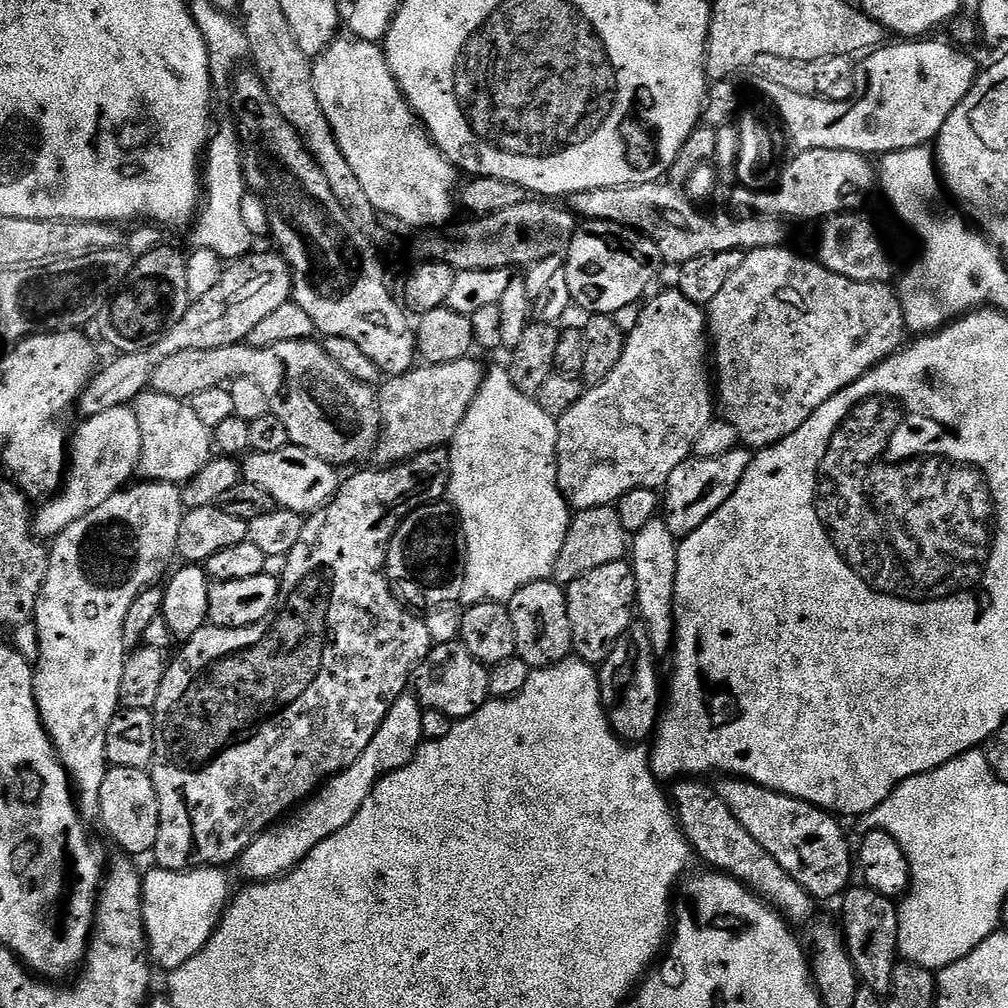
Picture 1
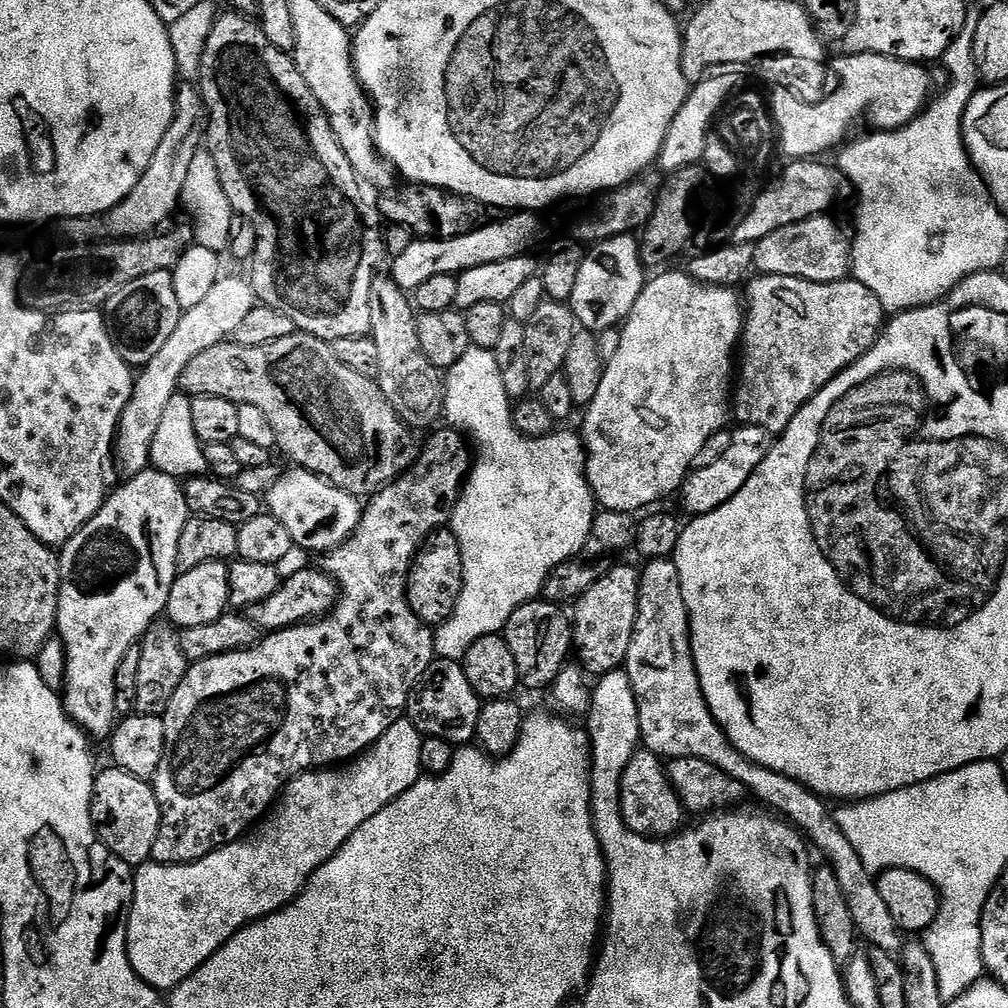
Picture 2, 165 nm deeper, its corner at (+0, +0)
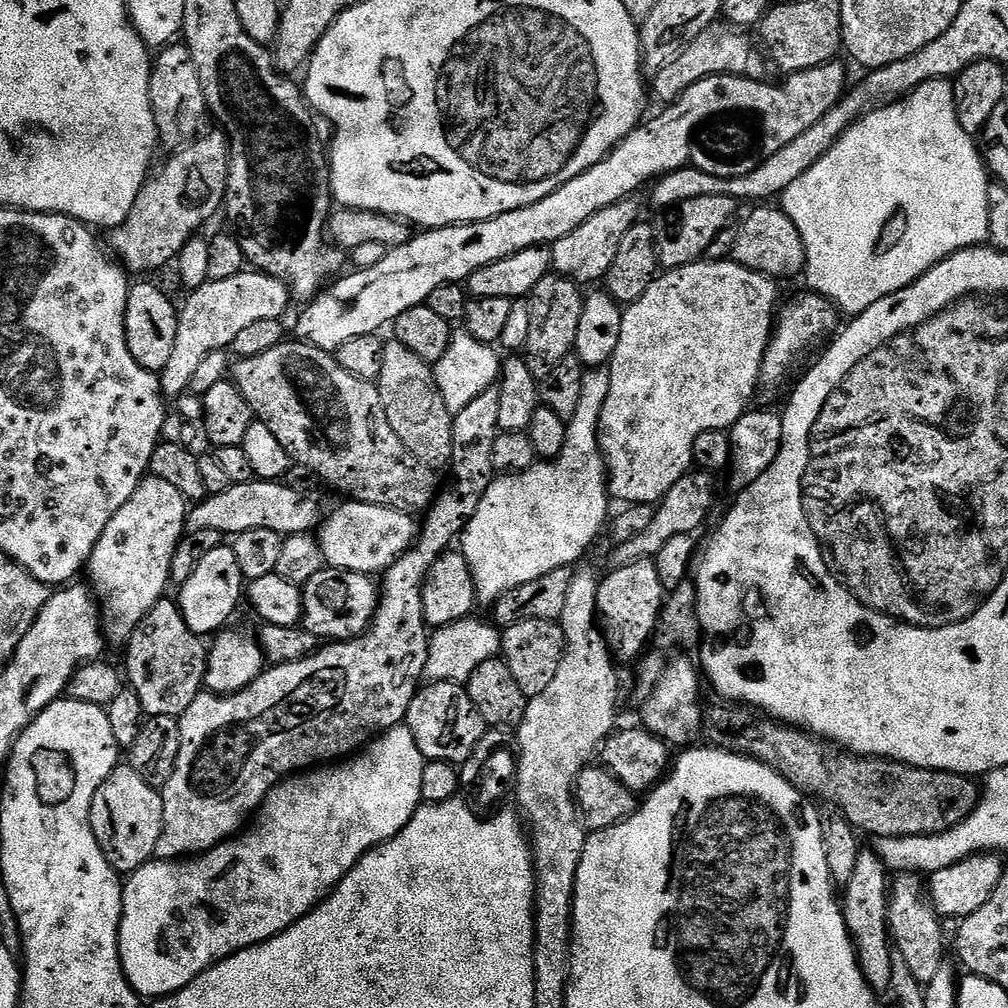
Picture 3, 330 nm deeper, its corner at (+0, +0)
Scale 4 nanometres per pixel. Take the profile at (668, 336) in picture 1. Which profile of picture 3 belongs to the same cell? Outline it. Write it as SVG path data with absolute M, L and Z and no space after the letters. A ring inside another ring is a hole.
M701 258L694 264L687 264L681 268L673 268L657 275L652 285L638 298L638 302L627 305L623 309L622 335L618 337L618 350L614 350L612 359L607 365L610 374L610 394L606 394L606 406L602 406L600 425L598 426L598 438L600 439L600 452L604 455L604 467L608 469L608 491L613 501L621 500L621 505L633 504L659 505L660 501L693 467L692 451L694 450L694 438L702 434L702 430L731 430L749 411L752 395L758 392L760 383L760 367L764 361L764 355L768 349L768 343L772 341L774 321L778 315L778 303L780 292L776 289L777 281L771 276L765 276L763 272L756 272L753 268L747 268L736 263L731 258L722 260L710 260Z

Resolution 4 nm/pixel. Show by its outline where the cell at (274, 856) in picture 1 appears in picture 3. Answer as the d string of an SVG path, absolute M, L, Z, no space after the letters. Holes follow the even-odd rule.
M407 723L399 724L388 732L381 732L367 747L355 753L351 758L344 758L339 762L317 767L315 770L305 770L299 774L293 774L288 779L275 784L266 794L260 807L256 809L250 826L225 840L217 848L201 852L198 856L181 859L179 862L156 858L143 864L137 872L131 873L124 884L124 905L120 919L120 961L124 967L124 977L128 979L132 989L142 998L172 996L190 982L194 982L194 978L198 978L198 974L202 974L220 960L234 955L238 950L246 950L250 946L266 942L277 936L282 930L289 928L294 922L301 920L332 889L340 885L342 878L346 878L348 871L371 848L379 848L387 840L393 840L404 829L406 822L410 822L410 818L422 803L420 795L422 794L422 770L425 763L423 754L418 750L418 742L414 742L414 734L410 734Z

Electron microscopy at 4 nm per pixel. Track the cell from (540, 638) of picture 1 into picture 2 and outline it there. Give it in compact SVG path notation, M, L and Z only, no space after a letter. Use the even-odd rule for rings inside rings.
M543 598L528 600L522 606L518 606L518 610L510 614L502 635L514 654L514 662L518 662L520 682L525 689L547 689L569 663L574 652L569 613L561 605Z

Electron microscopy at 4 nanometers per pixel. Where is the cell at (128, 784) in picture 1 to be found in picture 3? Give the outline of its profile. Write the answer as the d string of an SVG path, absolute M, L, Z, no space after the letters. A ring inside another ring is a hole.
M118 766L98 786L90 806L90 826L110 866L121 874L137 872L156 856L158 838L164 825L164 797L134 769Z

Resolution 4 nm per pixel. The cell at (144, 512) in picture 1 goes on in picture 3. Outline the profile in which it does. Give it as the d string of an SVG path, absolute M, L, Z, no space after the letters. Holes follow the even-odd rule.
M149 475L138 486L138 490L134 490L126 506L122 506L122 510L118 510L118 514L110 518L110 526L102 530L102 538L98 538L98 546L94 546L88 559L86 576L88 572L87 583L95 589L102 601L102 627L109 645L127 645L138 622L142 622L144 615L159 600L165 599L167 592L164 591L170 588L170 562L174 562L174 550L184 537L189 511L189 501L185 500L182 494L178 494L174 486L162 482L162 478Z

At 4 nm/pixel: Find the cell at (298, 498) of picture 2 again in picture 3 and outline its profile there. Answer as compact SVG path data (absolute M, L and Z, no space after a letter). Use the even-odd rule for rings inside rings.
M349 499L325 515L318 539L325 565L365 574L383 573L403 552L407 552L418 540L418 524L411 515L377 504L362 504Z

